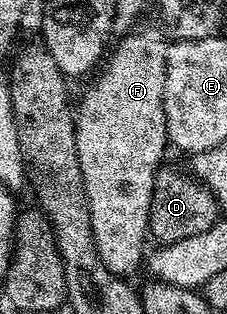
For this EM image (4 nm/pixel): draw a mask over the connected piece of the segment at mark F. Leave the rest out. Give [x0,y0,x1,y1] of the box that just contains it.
[74,26,168,277]

